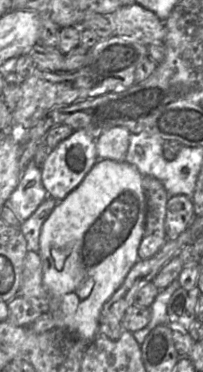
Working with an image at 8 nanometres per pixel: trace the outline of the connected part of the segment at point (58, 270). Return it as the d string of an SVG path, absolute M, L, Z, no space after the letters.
M99 159L82 182L62 201L59 200L43 223L38 254L42 261L43 282L49 293L49 313L58 329L90 343L99 335L103 305L122 285L139 260L138 249L145 230L146 199L142 175L127 162Z

